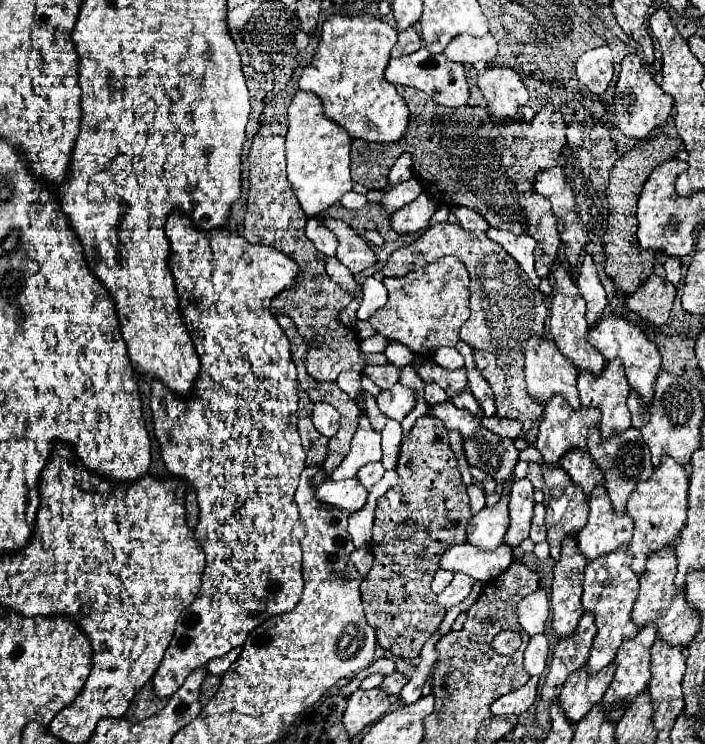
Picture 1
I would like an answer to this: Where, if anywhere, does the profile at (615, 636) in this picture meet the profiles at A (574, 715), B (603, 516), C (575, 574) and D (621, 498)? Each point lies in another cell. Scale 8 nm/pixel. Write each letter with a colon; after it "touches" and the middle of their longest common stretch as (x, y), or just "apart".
A: touches (598, 671)
B: touches (608, 553)
C: touches (582, 587)
D: apart

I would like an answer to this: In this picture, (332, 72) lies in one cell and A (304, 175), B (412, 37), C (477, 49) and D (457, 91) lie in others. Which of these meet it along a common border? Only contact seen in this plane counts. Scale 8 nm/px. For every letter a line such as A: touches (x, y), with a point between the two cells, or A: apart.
A: touches (324, 111)
B: touches (394, 43)
C: apart
D: touches (385, 76)

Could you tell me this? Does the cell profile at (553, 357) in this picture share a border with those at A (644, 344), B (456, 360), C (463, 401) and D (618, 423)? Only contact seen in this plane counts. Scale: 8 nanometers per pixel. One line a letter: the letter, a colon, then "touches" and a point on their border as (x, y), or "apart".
A: apart
B: apart
C: apart
D: touches (577, 389)

